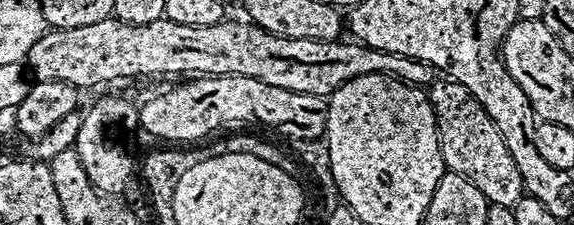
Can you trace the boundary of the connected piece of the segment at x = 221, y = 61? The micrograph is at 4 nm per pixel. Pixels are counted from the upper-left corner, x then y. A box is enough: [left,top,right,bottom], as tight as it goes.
[25,16,437,98]

